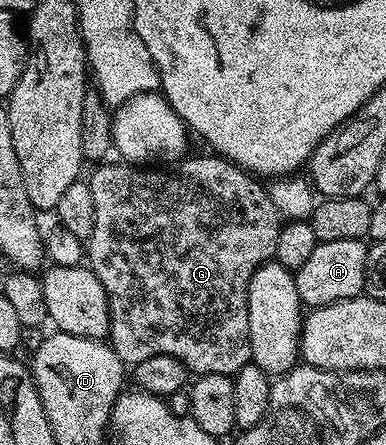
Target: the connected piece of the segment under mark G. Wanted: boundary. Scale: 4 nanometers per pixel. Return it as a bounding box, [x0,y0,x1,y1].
[85,156,281,375]

